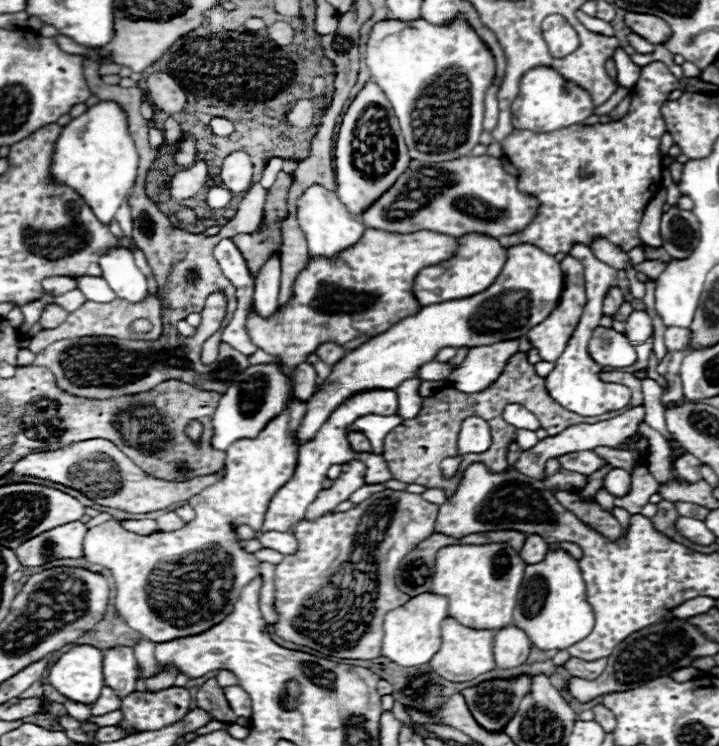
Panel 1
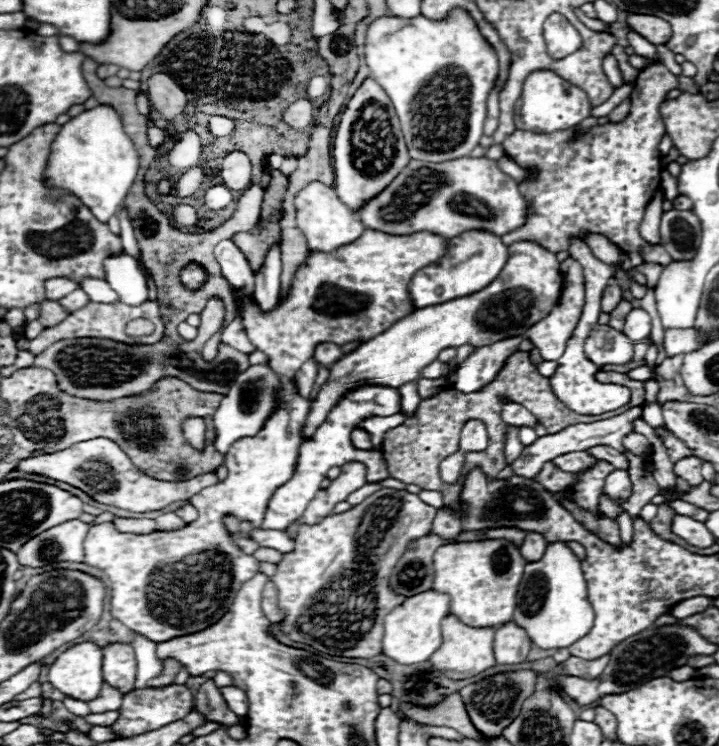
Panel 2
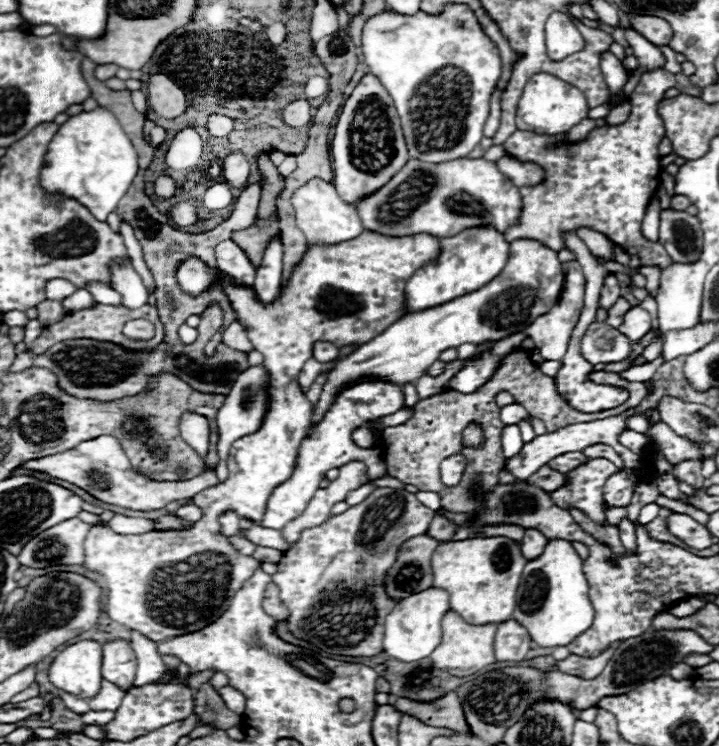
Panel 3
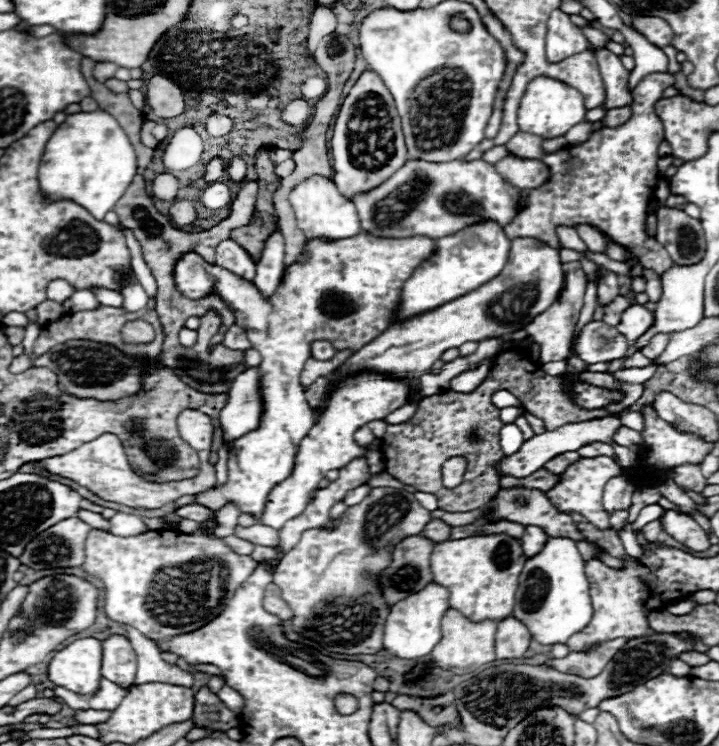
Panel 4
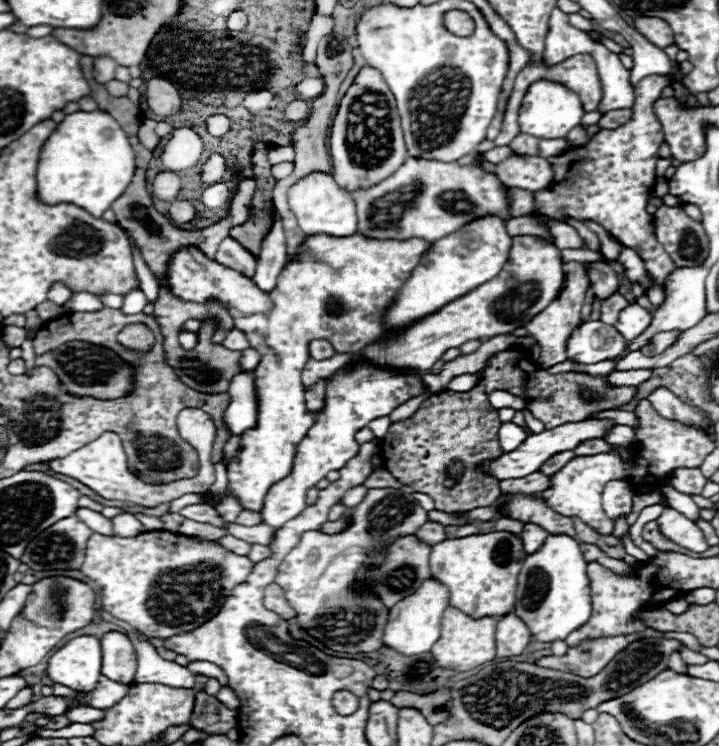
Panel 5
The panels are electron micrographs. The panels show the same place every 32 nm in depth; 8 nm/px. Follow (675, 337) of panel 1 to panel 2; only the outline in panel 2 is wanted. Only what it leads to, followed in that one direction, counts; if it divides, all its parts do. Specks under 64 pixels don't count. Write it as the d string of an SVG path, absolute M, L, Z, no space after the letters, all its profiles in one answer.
M676 328L676 330L666 330L666 340L664 340L664 348L666 348L666 354L668 356L674 356L674 354L688 354L688 352L694 352L696 348L700 348L702 344L698 342L698 332L694 328L688 328L688 330L682 330L682 328Z

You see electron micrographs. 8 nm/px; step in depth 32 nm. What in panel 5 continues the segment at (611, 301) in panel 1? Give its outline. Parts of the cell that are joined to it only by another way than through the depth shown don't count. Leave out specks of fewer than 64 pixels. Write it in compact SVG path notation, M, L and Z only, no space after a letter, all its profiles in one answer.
M594 262L592 264L590 280L592 280L592 286L596 290L598 300L606 300L608 296L616 294L618 288L620 288L618 274L612 268L608 268L606 264L602 264L602 262Z

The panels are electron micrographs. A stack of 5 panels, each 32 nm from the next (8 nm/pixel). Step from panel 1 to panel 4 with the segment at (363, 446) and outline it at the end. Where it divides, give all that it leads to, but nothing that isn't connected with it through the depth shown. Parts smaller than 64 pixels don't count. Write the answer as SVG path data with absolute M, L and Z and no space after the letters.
M362 426L362 428L358 428L356 432L354 432L354 440L356 440L356 444L358 446L368 446L368 444L372 444L374 442L374 434L372 434L372 430L368 428L368 426Z

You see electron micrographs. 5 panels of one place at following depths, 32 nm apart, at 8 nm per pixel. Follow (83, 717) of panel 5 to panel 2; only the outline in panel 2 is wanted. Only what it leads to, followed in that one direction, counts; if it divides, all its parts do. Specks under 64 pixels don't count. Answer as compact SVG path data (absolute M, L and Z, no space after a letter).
M106 712L106 714L90 714L86 722L94 726L112 726L118 720L118 712Z

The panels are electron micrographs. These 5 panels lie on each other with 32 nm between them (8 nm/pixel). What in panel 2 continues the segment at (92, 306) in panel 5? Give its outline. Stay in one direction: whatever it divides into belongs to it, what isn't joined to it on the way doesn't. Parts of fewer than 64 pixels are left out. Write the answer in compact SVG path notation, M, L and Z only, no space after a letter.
M78 288L78 290L74 290L74 292L66 294L66 296L62 296L58 302L66 308L66 312L74 312L74 310L86 306L90 300L88 300L88 296Z

